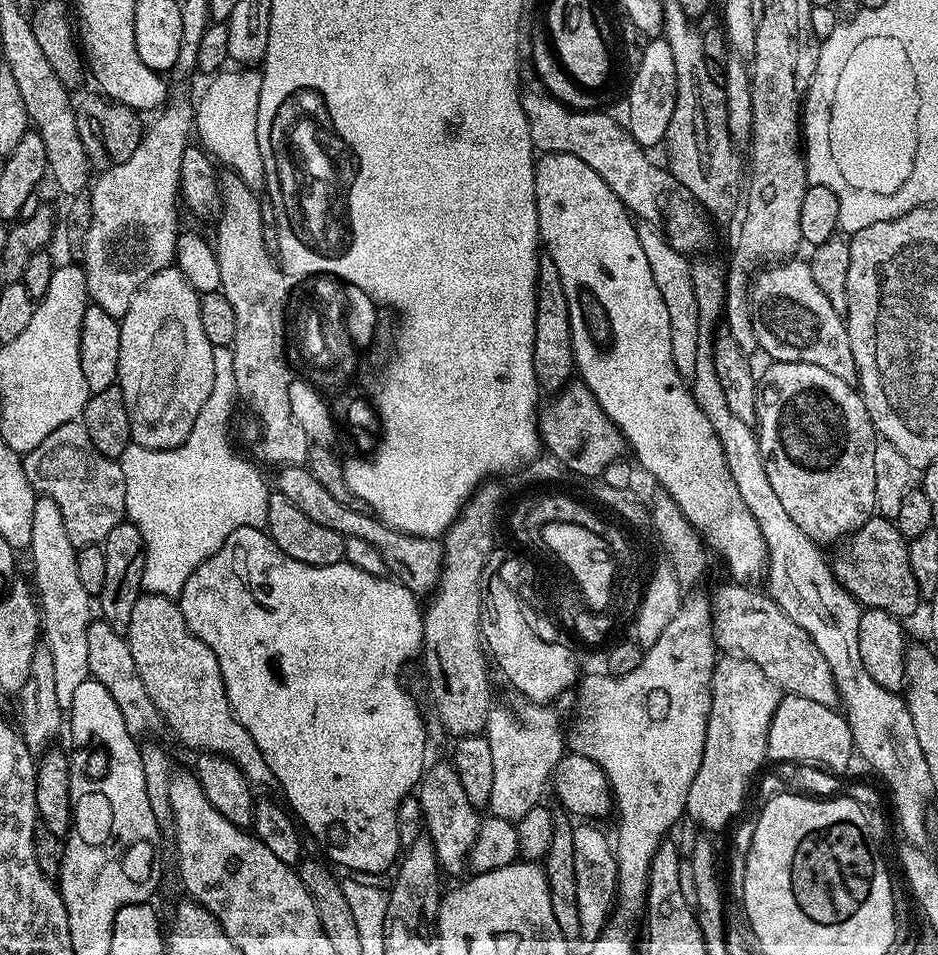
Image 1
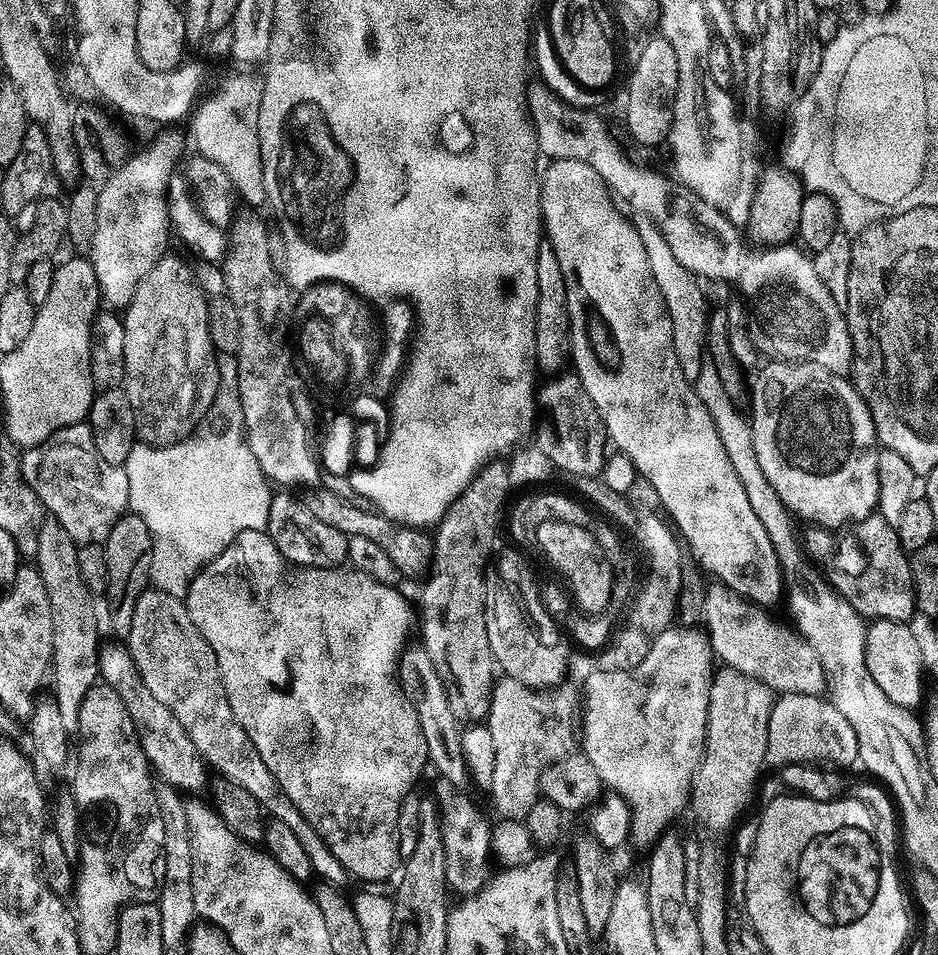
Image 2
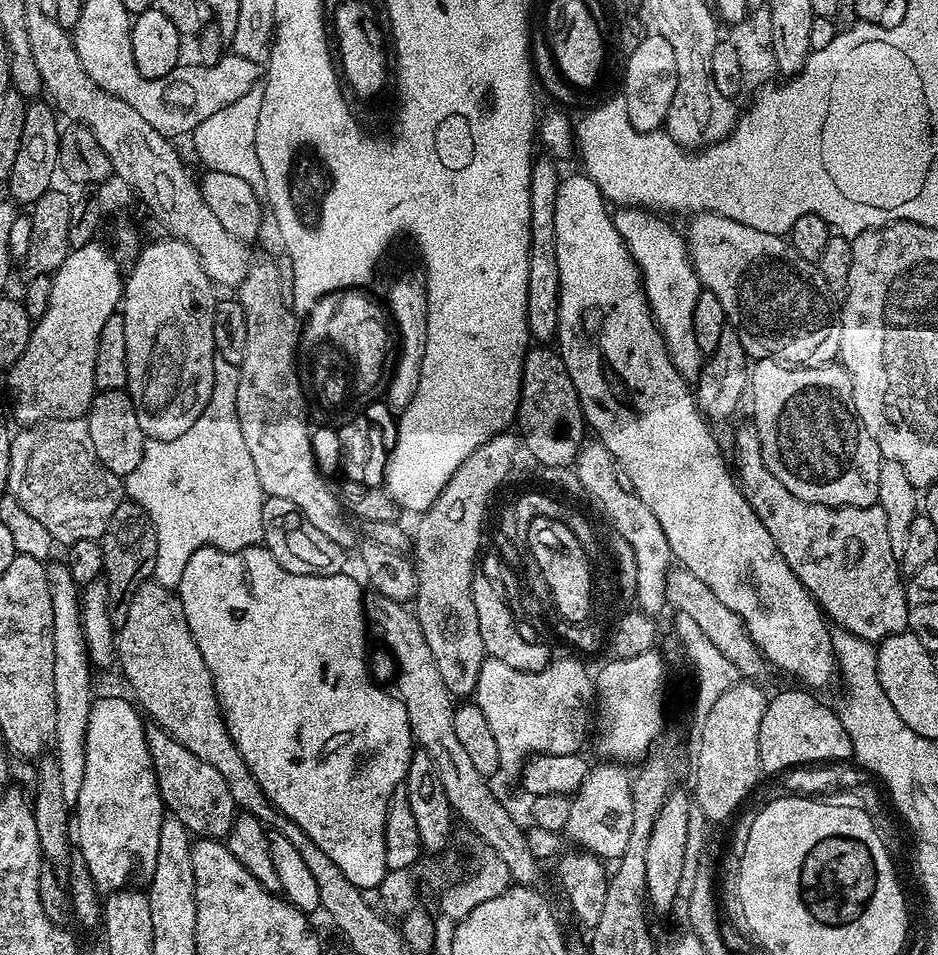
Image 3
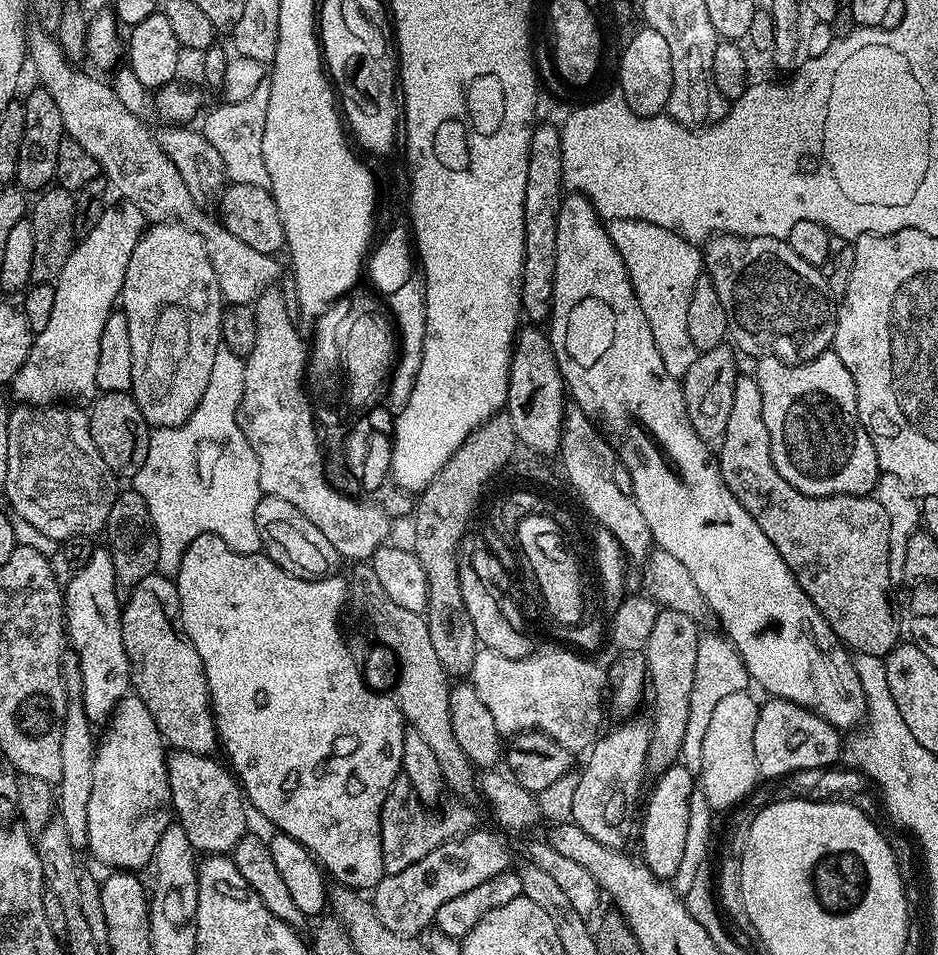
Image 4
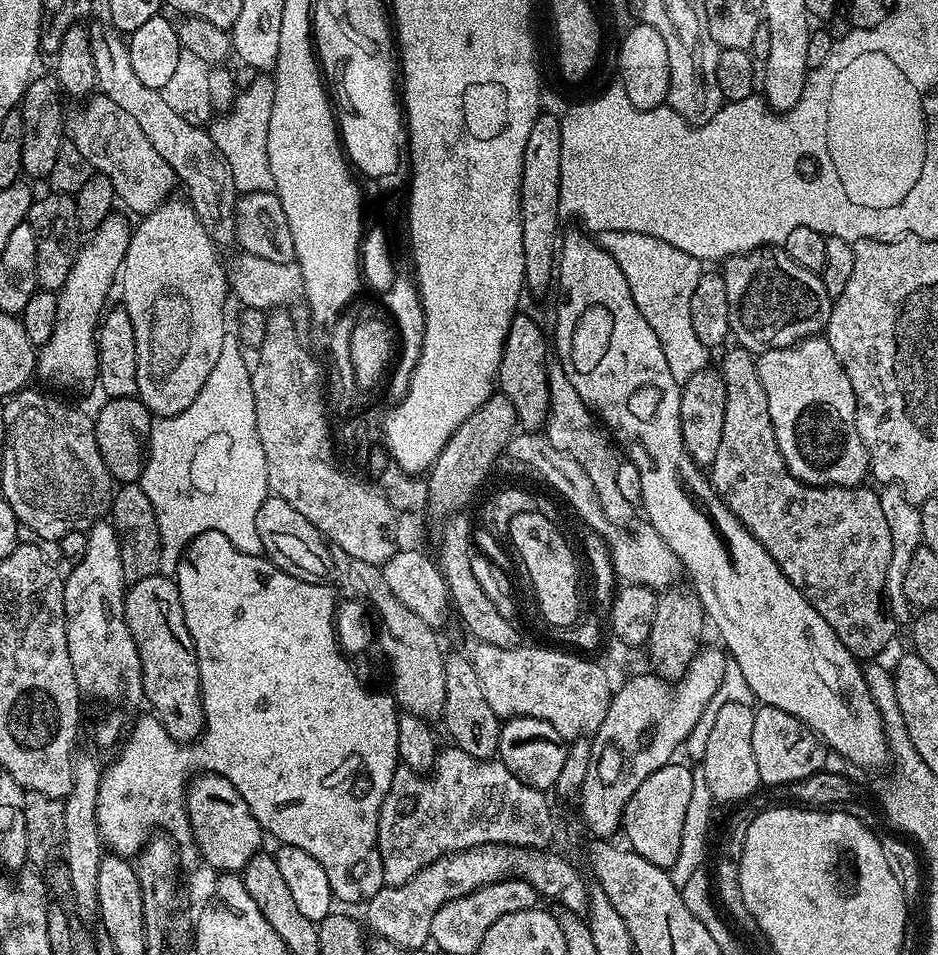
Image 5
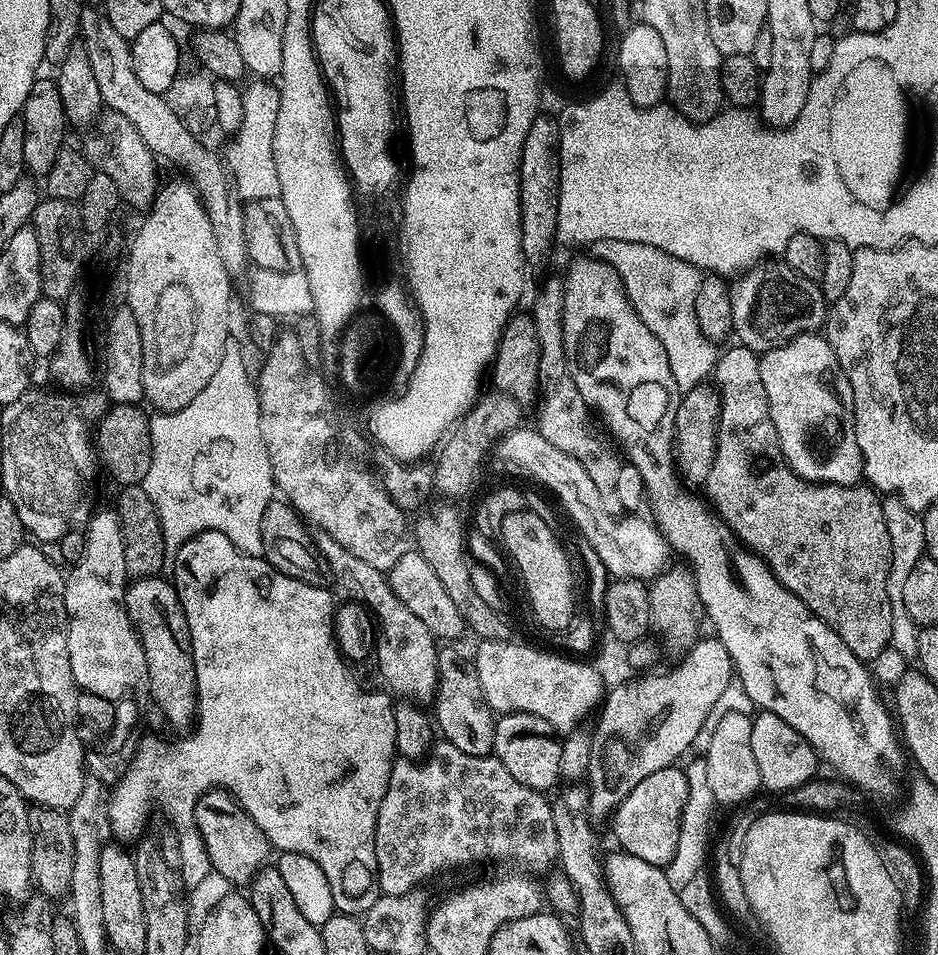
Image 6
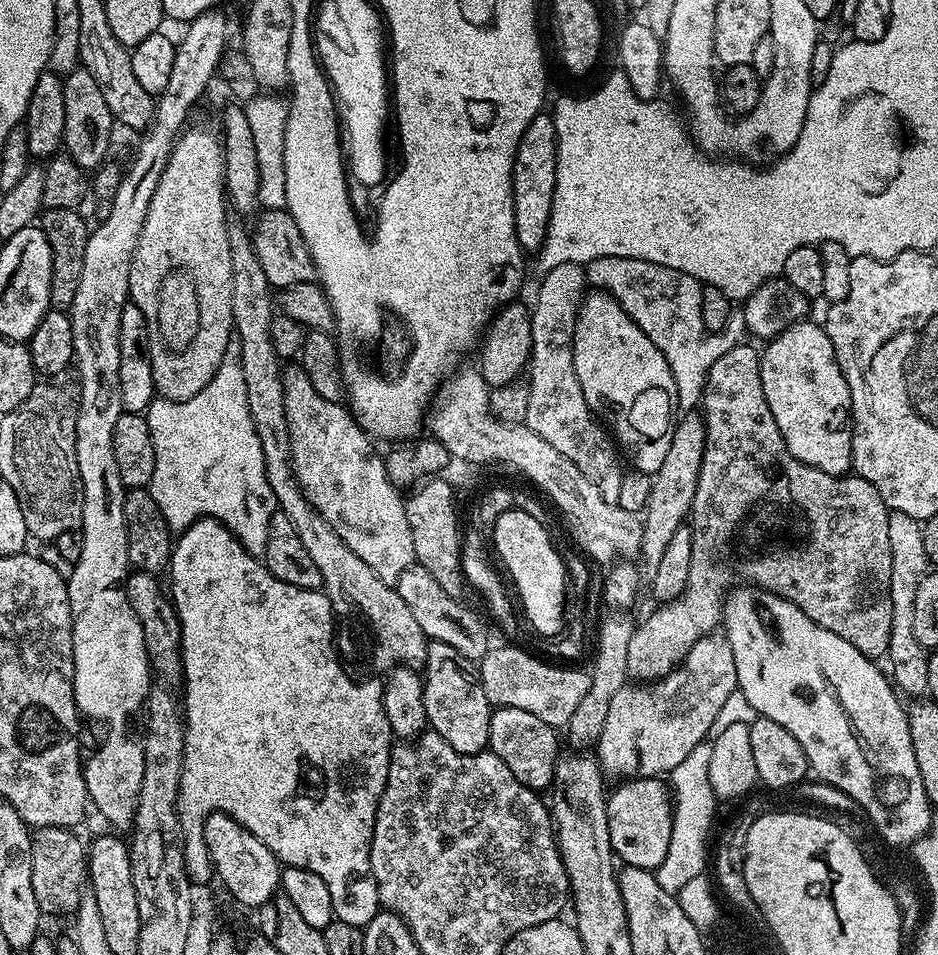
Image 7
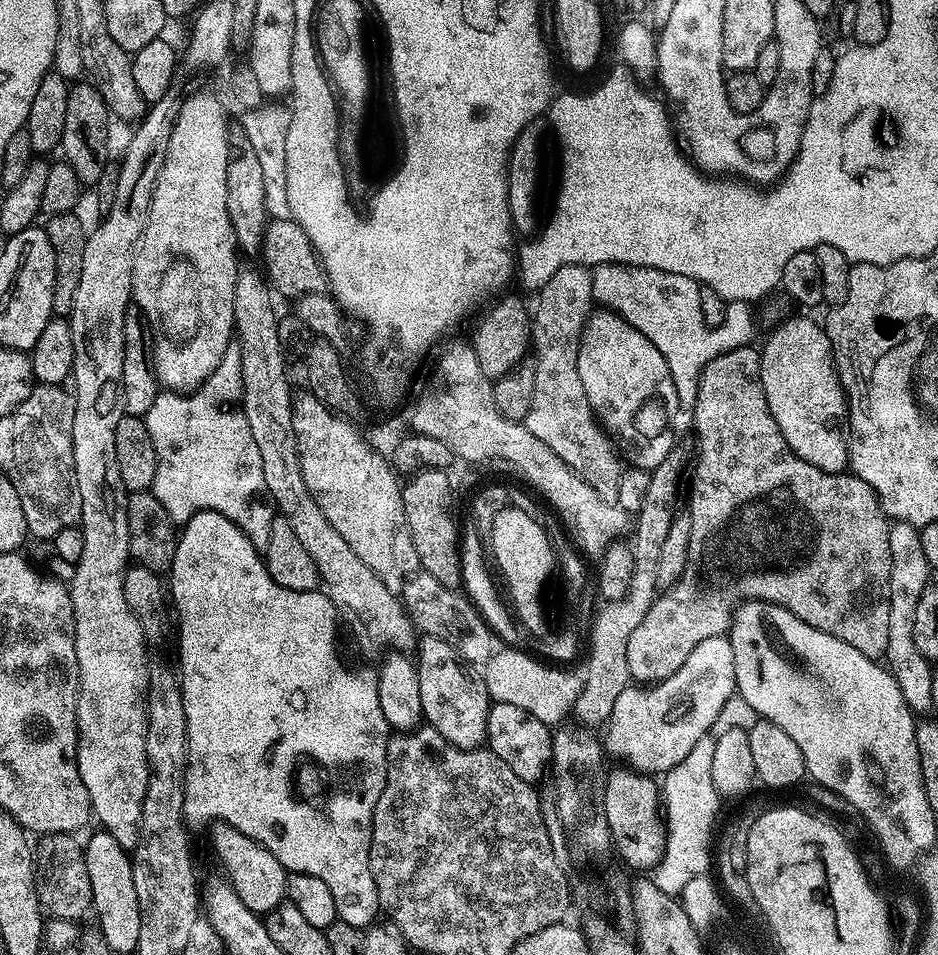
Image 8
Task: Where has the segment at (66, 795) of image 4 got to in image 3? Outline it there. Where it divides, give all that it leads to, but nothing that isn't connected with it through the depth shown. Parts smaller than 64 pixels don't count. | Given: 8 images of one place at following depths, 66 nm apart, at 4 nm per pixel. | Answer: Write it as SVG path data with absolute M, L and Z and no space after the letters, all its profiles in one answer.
M54 566L48 568L48 581L50 582L51 601L54 602L54 702L56 703L56 738L54 741L54 759L58 762L58 774L62 774L62 795L66 797L66 802L72 806L75 805L78 798L78 790L82 790L82 777L86 774L86 726L90 722L90 710L94 693L92 693L92 672L94 673L94 665L90 657L88 657L88 647L86 646L86 638L84 637L84 623L82 622L82 588L81 585L74 582L74 578L68 573L67 567Z

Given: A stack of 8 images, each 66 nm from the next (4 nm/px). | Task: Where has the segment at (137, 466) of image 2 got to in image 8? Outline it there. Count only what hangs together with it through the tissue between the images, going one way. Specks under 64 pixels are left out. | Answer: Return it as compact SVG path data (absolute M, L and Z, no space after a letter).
M239 343L226 346L218 370L206 378L199 388L193 388L187 394L161 391L154 398L154 406L143 416L150 430L150 439L154 441L156 455L156 473L150 491L165 507L166 514L176 526L187 524L196 512L217 512L233 520L255 548L264 549L270 542L270 526L274 515L272 496L266 490L266 478L262 474L262 457L258 455L258 446L250 434L250 422L246 422L242 408L244 391L242 390L242 358Z

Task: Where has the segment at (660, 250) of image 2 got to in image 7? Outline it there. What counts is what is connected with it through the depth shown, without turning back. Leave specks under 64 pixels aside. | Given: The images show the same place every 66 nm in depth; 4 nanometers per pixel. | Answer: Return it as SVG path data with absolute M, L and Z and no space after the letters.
M599 256L586 265L586 280L589 285L600 290L611 292L612 297L630 314L632 321L639 326L642 334L662 350L670 370L674 374L676 387L676 403L681 413L693 411L704 399L704 383L708 380L708 371L726 350L730 350L737 342L737 337L718 332L710 332L702 322L702 287L700 281L682 270L674 270L670 266L655 264L646 260L622 258L621 256Z

